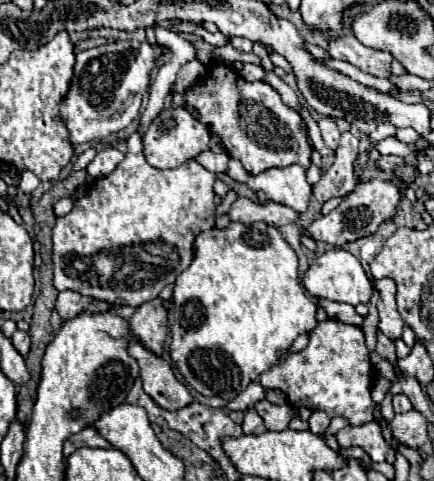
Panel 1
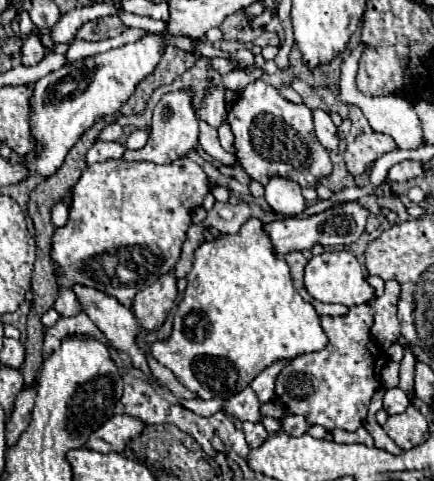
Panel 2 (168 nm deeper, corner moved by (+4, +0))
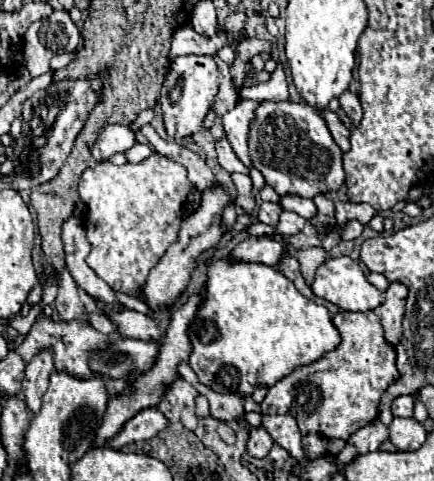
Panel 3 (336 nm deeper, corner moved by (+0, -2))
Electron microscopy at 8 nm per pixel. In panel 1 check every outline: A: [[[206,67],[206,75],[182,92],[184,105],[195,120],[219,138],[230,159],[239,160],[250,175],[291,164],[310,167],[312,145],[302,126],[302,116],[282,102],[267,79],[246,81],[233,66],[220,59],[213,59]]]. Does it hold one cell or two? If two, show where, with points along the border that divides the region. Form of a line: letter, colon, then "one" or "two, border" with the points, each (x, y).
A: one

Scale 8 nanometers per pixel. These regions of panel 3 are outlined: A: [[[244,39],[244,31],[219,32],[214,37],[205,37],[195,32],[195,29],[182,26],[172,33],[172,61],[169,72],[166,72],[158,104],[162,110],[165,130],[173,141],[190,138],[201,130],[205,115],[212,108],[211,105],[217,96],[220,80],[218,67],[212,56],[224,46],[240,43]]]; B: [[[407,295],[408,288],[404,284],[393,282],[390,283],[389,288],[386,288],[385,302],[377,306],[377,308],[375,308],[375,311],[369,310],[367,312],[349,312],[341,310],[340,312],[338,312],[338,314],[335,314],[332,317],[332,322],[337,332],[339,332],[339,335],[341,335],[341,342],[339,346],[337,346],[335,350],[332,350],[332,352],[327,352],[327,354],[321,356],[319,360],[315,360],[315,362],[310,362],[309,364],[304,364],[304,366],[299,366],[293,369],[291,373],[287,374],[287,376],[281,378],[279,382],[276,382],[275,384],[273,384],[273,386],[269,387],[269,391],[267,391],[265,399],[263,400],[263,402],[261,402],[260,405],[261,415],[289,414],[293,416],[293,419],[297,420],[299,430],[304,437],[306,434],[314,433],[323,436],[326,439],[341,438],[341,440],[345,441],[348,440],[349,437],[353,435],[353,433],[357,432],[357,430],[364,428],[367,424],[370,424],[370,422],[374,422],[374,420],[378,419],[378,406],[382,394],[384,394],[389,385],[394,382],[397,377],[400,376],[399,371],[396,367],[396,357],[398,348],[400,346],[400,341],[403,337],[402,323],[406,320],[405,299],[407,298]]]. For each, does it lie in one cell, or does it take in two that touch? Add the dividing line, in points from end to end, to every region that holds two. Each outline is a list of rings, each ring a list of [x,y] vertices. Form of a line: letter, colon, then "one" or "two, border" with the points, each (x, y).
A: two, border (211, 57), (205, 54), (184, 54), (177, 55), (172, 59)
B: two, border (374, 311), (381, 324), (384, 339), (397, 348)

